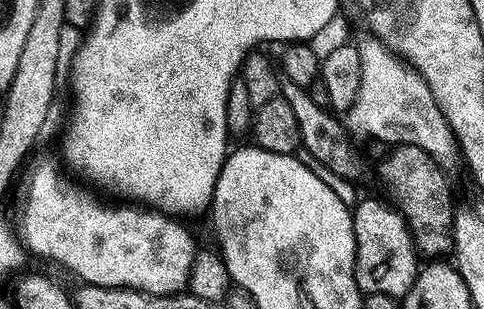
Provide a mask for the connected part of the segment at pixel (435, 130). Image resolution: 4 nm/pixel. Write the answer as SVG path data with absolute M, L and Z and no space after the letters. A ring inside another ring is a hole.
M371 36L364 38L356 46L360 62L359 88L356 90L355 100L346 114L346 118L348 118L348 122L346 121L347 131L353 137L372 138L386 143L386 146L406 145L422 148L445 173L453 173L452 170L457 164L458 166L460 164L459 146L424 77L397 58L388 47L381 44L376 38Z

